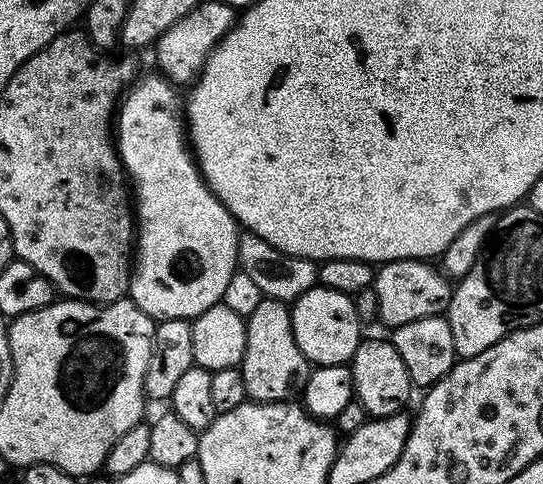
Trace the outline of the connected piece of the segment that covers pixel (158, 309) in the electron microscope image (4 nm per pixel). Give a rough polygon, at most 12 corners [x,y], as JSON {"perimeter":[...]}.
{"perimeter":[[166,76],[122,97],[129,299],[156,321],[222,301],[241,228],[203,181]]}

